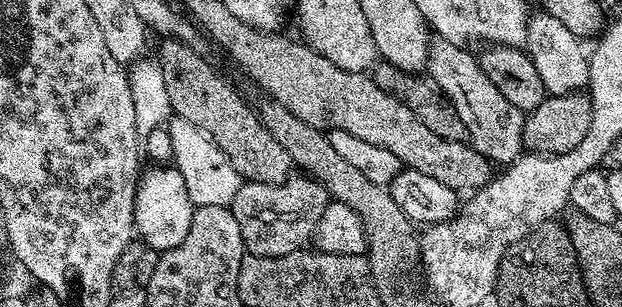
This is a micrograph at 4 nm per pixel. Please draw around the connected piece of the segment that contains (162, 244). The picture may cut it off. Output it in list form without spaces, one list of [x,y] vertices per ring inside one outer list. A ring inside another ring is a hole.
[[[151,166],[151,169],[144,171],[139,178],[139,188],[135,192],[135,232],[138,239],[144,244],[148,244],[155,252],[168,252],[173,246],[189,234],[189,222],[193,222],[195,205],[189,198],[189,190],[185,190],[185,178],[174,166]]]

